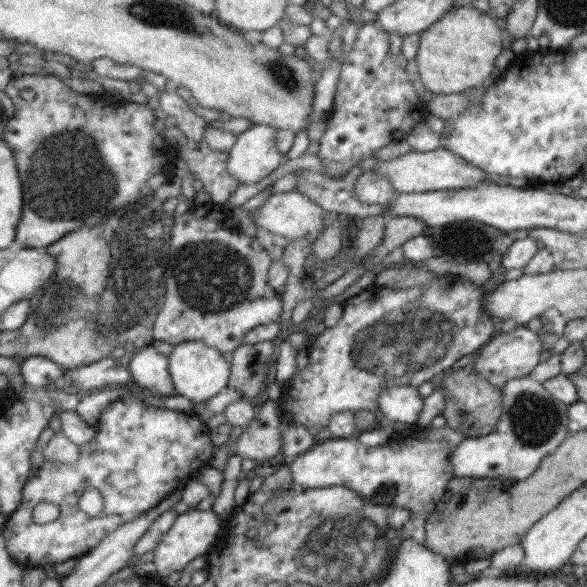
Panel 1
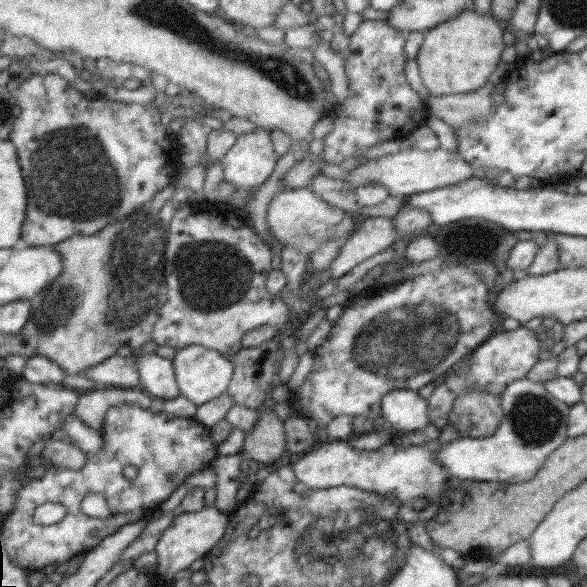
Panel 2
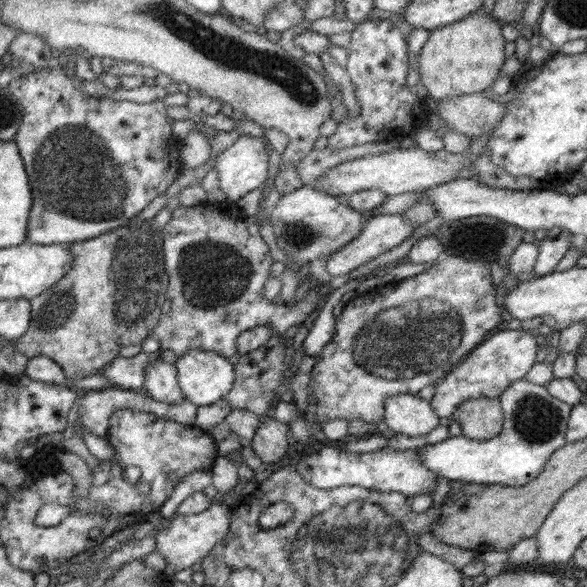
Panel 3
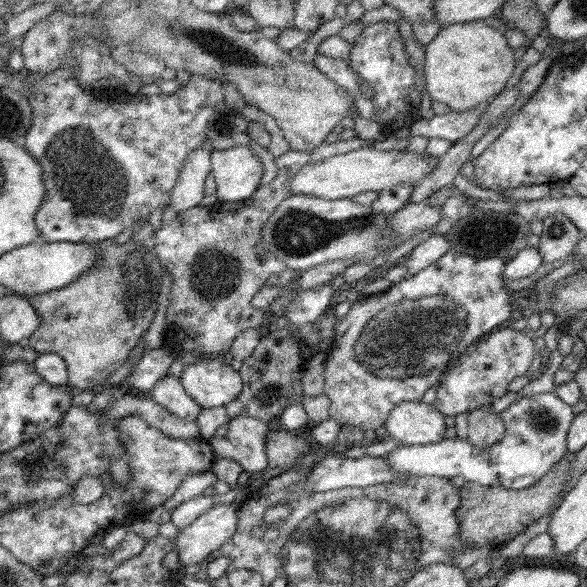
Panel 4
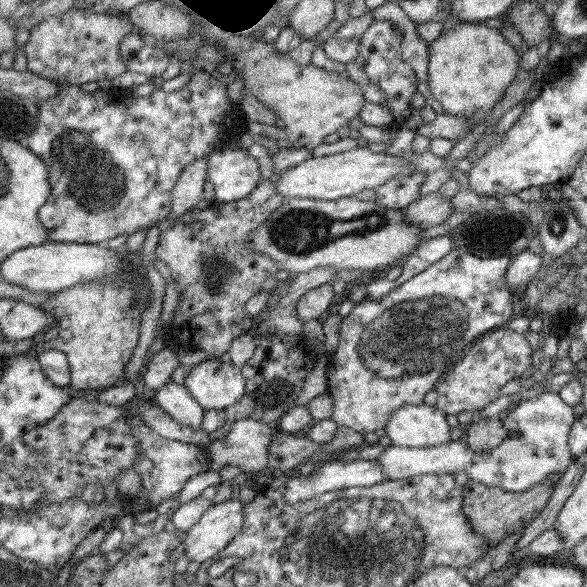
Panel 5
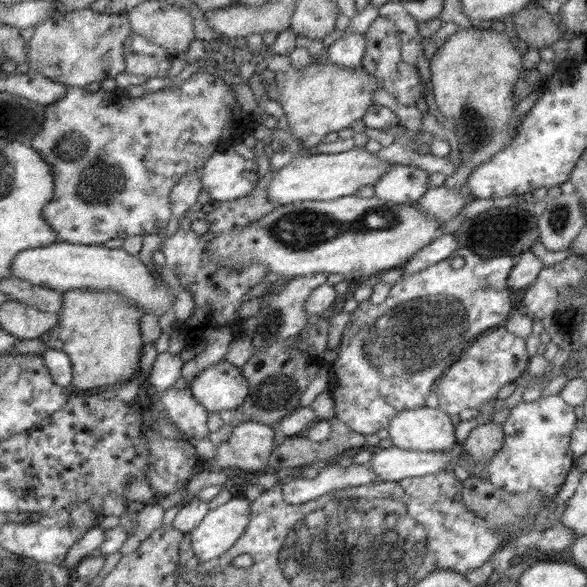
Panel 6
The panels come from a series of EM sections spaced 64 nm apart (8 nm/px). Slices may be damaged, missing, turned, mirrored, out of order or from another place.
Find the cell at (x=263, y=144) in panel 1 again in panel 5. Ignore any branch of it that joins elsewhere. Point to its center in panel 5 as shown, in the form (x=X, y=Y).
(x=234, y=172)

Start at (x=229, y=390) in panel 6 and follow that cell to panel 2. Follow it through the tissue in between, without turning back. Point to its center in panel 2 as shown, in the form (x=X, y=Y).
(x=202, y=374)

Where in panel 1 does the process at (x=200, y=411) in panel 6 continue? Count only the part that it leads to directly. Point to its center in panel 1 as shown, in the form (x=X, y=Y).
(x=148, y=368)

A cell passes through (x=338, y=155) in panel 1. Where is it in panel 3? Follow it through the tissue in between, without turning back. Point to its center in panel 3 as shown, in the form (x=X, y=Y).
(x=376, y=61)

